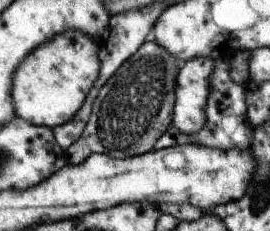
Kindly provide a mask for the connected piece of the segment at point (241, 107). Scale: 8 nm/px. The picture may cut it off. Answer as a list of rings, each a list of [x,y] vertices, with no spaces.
[[[225,59],[214,60],[214,68],[208,75],[208,94],[204,105],[204,124],[196,133],[189,135],[181,133],[173,124],[163,132],[162,136],[155,142],[154,148],[165,149],[172,145],[185,145],[196,143],[211,149],[227,151],[239,149],[246,152],[250,148],[250,141],[254,128],[246,120],[246,107],[243,88],[231,80],[229,75],[229,62]]]

